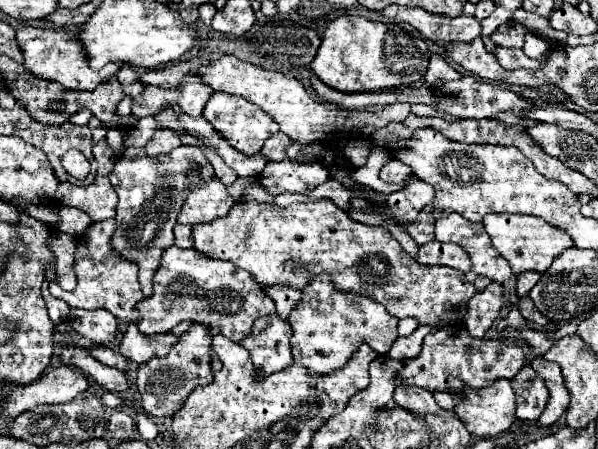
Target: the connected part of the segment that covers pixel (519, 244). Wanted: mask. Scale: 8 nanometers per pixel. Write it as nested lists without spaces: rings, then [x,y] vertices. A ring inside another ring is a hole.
[[[491,213],[483,219],[483,227],[491,237],[493,247],[509,261],[515,275],[521,275],[525,271],[545,273],[555,257],[559,257],[565,249],[573,247],[573,239],[565,231],[559,231],[559,227],[553,227],[547,221],[531,215]]]

